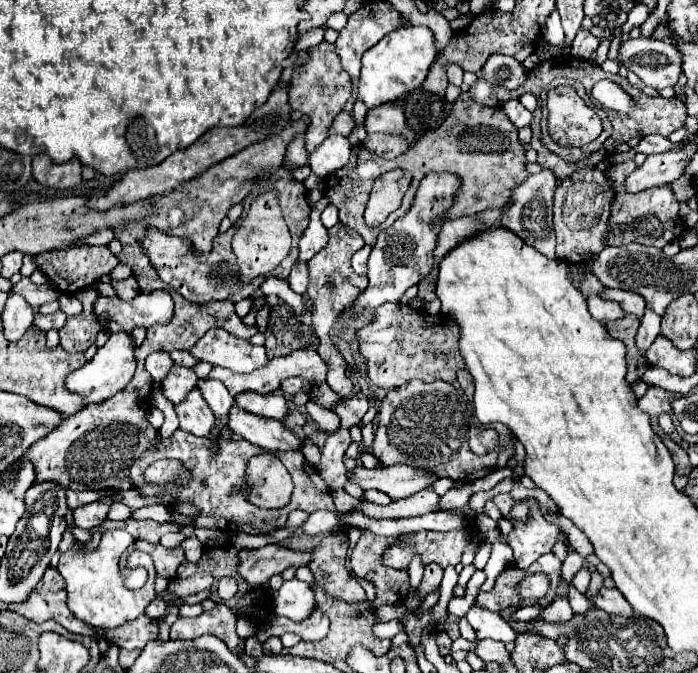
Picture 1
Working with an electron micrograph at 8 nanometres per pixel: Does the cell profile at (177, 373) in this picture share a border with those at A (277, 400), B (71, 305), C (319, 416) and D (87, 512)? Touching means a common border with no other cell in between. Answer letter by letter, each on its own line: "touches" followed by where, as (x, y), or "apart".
A: apart
B: apart
C: apart
D: apart

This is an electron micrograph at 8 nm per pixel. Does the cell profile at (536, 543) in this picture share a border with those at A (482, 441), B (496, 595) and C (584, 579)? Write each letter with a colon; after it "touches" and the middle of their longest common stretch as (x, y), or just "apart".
A: apart
B: touches (518, 567)
C: apart

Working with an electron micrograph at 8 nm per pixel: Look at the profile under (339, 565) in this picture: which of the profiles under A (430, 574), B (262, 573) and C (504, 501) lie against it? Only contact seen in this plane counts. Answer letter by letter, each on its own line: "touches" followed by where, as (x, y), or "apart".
A: apart
B: touches (311, 557)
C: apart

